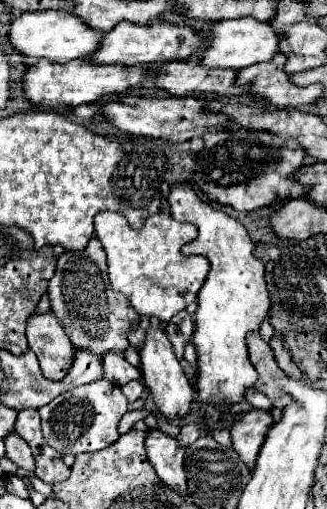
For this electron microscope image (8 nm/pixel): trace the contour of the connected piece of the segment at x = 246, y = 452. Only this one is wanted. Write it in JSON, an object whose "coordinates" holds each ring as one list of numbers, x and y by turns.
{"coordinates":[[251,409,241,413,241,419,231,427,233,449,249,469,253,469,257,463,261,443,265,441,265,435,271,429,271,423,273,423,271,413]]}

